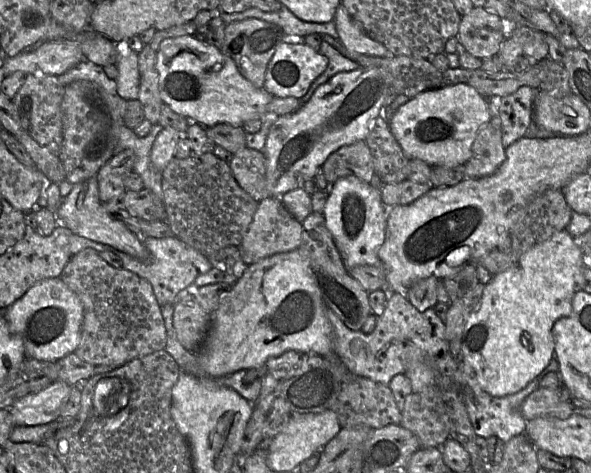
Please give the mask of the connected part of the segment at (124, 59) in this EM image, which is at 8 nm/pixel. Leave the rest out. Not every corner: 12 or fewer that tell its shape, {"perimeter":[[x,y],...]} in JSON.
{"perimeter":[[125,42],[117,56],[118,94],[138,100],[138,53]]}

